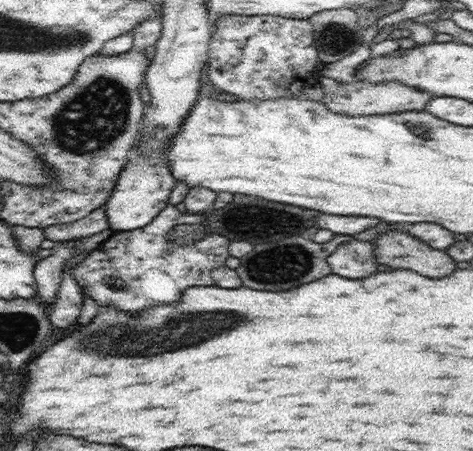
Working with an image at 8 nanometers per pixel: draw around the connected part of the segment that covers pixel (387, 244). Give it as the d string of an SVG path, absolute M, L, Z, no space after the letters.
M386 231L378 240L372 240L372 244L376 244L378 262L392 268L408 268L428 278L450 276L456 270L454 260L446 251L430 248L409 231Z

